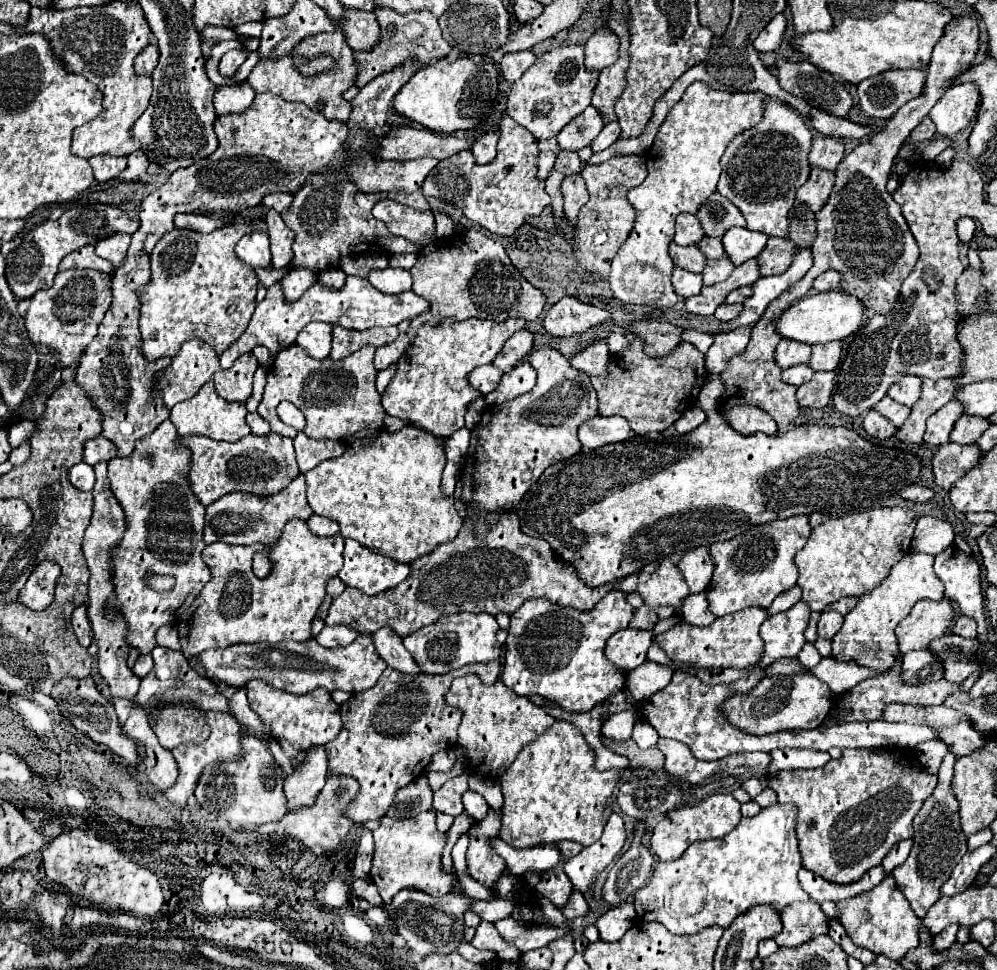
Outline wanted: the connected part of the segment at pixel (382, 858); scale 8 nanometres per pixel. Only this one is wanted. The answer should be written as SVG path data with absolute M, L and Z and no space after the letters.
M426 810L410 818L388 818L380 820L380 826L374 830L374 862L370 870L370 880L378 888L384 904L404 888L420 890L430 896L440 898L451 891L451 877L442 870L442 848L446 844L442 832L436 828L436 812Z

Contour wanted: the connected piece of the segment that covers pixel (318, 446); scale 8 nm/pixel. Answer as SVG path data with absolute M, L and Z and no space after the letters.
M298 434L294 438L294 446L296 446L296 460L300 466L300 472L310 472L320 462L344 454L344 448L346 448L344 442L310 440L304 434Z

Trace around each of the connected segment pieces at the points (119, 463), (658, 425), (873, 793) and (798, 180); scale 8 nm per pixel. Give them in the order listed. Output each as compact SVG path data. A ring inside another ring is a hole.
M164 420L152 434L136 442L128 458L112 458L108 462L110 490L124 510L126 532L118 542L114 568L114 594L106 598L106 618L114 620L118 614L126 622L126 642L140 654L150 654L156 646L154 634L162 624L176 620L176 610L188 600L190 604L212 578L210 568L202 560L204 540L204 506L192 494L186 472L190 466L190 450L176 442L178 432L172 422ZM152 454L152 460L146 456ZM148 574L174 576L174 588L156 592L146 586Z
M630 338L630 348L620 356L610 356L610 374L604 378L590 376L590 382L598 394L598 414L624 416L636 434L662 432L672 426L682 412L698 404L698 394L706 382L708 372L704 368L704 354L690 342L678 344L670 356L650 358L642 350L642 340Z
M866 748L866 750L844 750L842 752L842 758L840 760L830 760L826 766L822 768L814 768L814 770L786 770L786 772L776 772L772 776L768 776L768 782L770 782L770 788L778 794L778 802L794 802L800 812L798 812L798 840L800 840L800 854L802 854L802 866L818 876L822 876L824 880L832 882L832 884L852 884L852 882L858 882L870 868L878 866L882 862L882 858L890 852L890 848L896 844L896 842L902 842L906 838L912 838L912 820L914 816L918 814L918 810L922 808L924 800L934 792L936 788L936 776L928 774L926 768L918 762L918 756L914 750L910 748L902 748L902 750L894 750L894 752L876 752L872 748Z
M770 100L766 104L766 116L760 124L738 134L730 142L720 158L722 176L718 192L742 212L748 222L746 228L764 232L766 236L788 238L788 212L794 204L794 194L810 174L810 146L812 132L804 118L778 100Z

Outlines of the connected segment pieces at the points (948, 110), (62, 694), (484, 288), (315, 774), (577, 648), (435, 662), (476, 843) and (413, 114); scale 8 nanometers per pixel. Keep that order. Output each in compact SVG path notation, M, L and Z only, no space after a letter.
M956 84L944 90L942 98L930 110L930 118L936 124L938 134L954 136L968 128L978 112L980 92L976 84Z
M64 678L64 680L54 684L54 690L50 692L50 696L58 702L58 708L60 708L62 716L66 716L76 730L84 732L94 742L108 746L114 754L124 758L124 766L130 766L130 768L136 770L136 766L138 766L136 744L132 740L124 740L124 734L122 734L122 728L118 724L118 716L114 712L112 702L102 698L102 694L96 690L92 678L82 678L82 680Z
M474 228L458 230L422 248L410 272L414 278L414 286L412 286L414 294L426 298L432 308L426 310L426 314L418 314L418 318L410 322L408 330L400 334L396 326L374 328L370 332L358 332L358 330L346 330L346 328L334 326L332 354L330 354L332 360L342 360L354 354L356 350L360 350L364 344L370 344L370 346L376 346L374 366L380 372L380 370L386 370L390 364L394 364L404 354L404 350L410 346L410 342L414 340L422 324L438 326L438 322L446 318L452 318L456 322L462 322L468 318L482 318L482 320L494 320L494 322L502 322L508 318L534 320L546 304L546 296L538 288L530 286L530 282L526 282L524 276L512 266L510 258L506 256L504 246Z
M318 746L314 750L306 750L304 756L306 756L306 762L302 762L294 770L294 774L284 780L284 794L288 798L288 812L312 806L326 782L326 750L324 750L324 746Z
M610 590L592 610L586 610L586 612L580 612L570 606L564 608L558 604L552 604L546 598L526 600L524 606L520 606L514 614L510 614L502 682L520 696L540 694L542 698L558 704L560 708L564 708L568 712L592 710L598 702L606 702L616 690L626 686L626 672L622 672L618 666L614 666L606 658L604 648L606 648L608 638L614 632L628 626L632 612L634 612L634 608L626 602L626 598L620 590Z
M480 612L480 614L452 614L442 616L438 622L420 628L418 632L404 638L406 650L412 654L416 664L424 674L448 674L450 670L462 668L466 664L474 662L492 662L500 658L500 646L496 642L498 622L492 614Z
M489 809L488 818L476 822L469 831L466 866L470 876L486 886L492 886L500 878L502 868L506 868L506 862L488 844L490 838L498 837L501 818L501 814Z
M442 58L420 68L394 96L392 108L396 114L422 124L432 132L452 134L456 130L472 130L492 112L492 104L498 94L498 76L496 66L490 62L474 64L470 58L458 58L454 62Z

